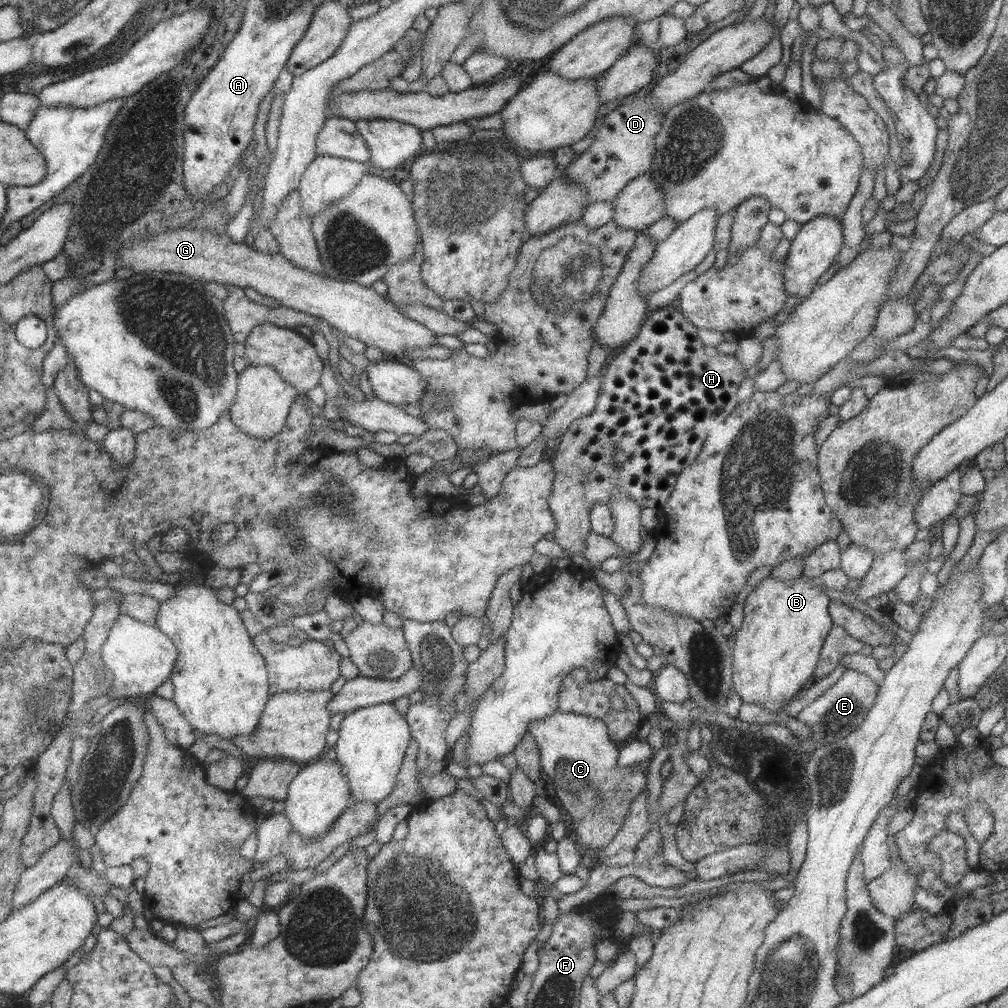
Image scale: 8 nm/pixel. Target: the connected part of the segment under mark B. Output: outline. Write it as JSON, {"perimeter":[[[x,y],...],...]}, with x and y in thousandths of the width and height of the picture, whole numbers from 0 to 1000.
{"perimeter":[[[762,570],[754,575],[738,593],[737,613],[730,626],[726,642],[726,683],[736,696],[756,700],[764,706],[777,707],[775,700],[791,686],[807,678],[807,666],[811,661],[816,636],[825,622],[821,608],[822,592],[814,582],[799,576],[797,571],[776,577]]]}

